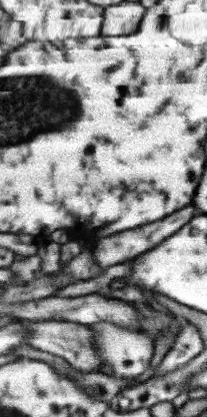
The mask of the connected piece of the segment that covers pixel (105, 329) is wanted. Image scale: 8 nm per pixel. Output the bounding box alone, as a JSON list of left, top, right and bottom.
[88,321,154,378]

